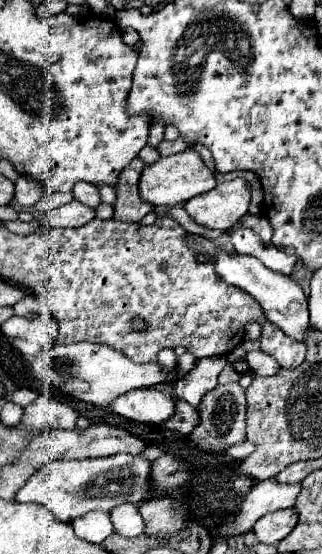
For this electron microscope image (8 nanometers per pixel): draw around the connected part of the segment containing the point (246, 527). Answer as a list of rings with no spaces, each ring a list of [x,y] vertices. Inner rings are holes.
[[[267,478],[257,482],[251,492],[243,498],[241,510],[237,516],[229,518],[219,530],[227,536],[241,536],[249,532],[255,522],[267,512],[275,512],[281,508],[291,508],[301,492],[301,484],[279,484],[275,478]]]

